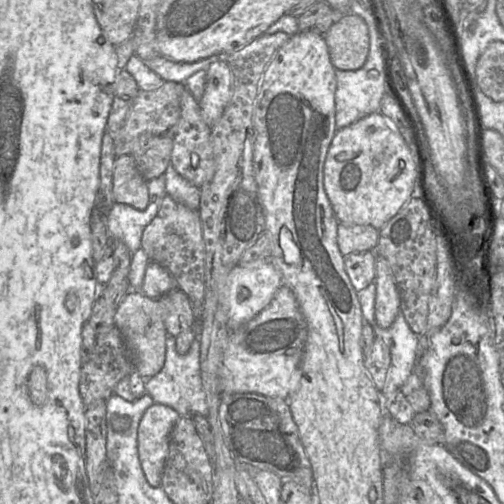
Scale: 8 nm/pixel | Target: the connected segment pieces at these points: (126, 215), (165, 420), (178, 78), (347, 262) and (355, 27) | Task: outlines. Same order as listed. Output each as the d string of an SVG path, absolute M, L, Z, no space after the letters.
M165 173L147 180L149 204L145 210L114 203L106 213L106 226L112 240L123 242L133 254L142 247L145 228L157 216L163 198L167 195Z
M154 403L143 414L138 427L138 455L147 482L161 487L168 456L170 432L180 418L173 408Z
M157 56L143 61L148 68L159 75L164 81L184 83L194 73L204 70L217 60L218 56L210 56L195 62L176 62L164 56Z
M374 251L353 252L345 255L344 265L345 271L357 292L375 281L376 255Z
M352 12L346 13L325 33L330 60L335 69L360 69L369 53L369 30L365 21Z

